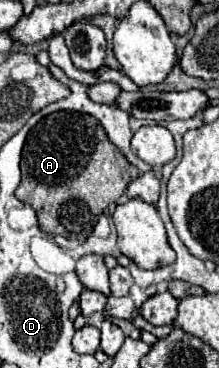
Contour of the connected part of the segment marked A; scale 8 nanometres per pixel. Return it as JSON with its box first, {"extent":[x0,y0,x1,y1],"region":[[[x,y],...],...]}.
{"extent":[16,106,138,242],"region":[[[46,106],[34,118],[36,126],[26,136],[26,144],[22,150],[22,182],[16,190],[16,196],[36,210],[40,228],[46,234],[62,234],[64,238],[84,242],[92,234],[98,216],[110,204],[118,202],[118,198],[126,192],[126,186],[134,178],[138,178],[138,168],[132,166],[124,158],[124,154],[106,138],[106,132],[90,114],[50,110],[50,106]]]}

